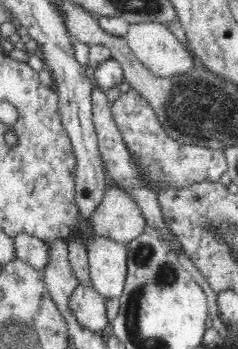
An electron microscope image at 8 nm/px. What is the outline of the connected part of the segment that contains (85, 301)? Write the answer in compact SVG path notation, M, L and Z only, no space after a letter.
M79 284L70 294L68 306L79 326L93 332L107 333L111 329L111 322L108 322L105 300L106 298L93 286Z

